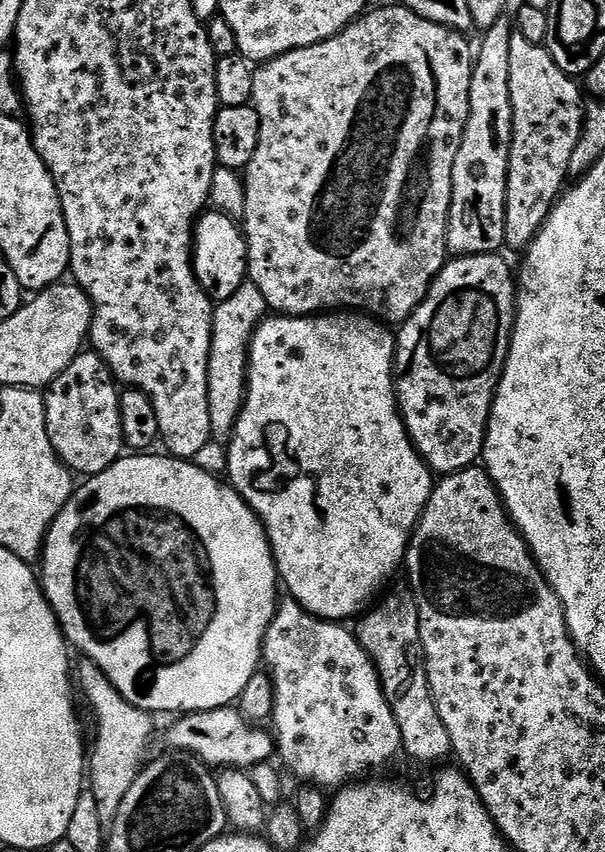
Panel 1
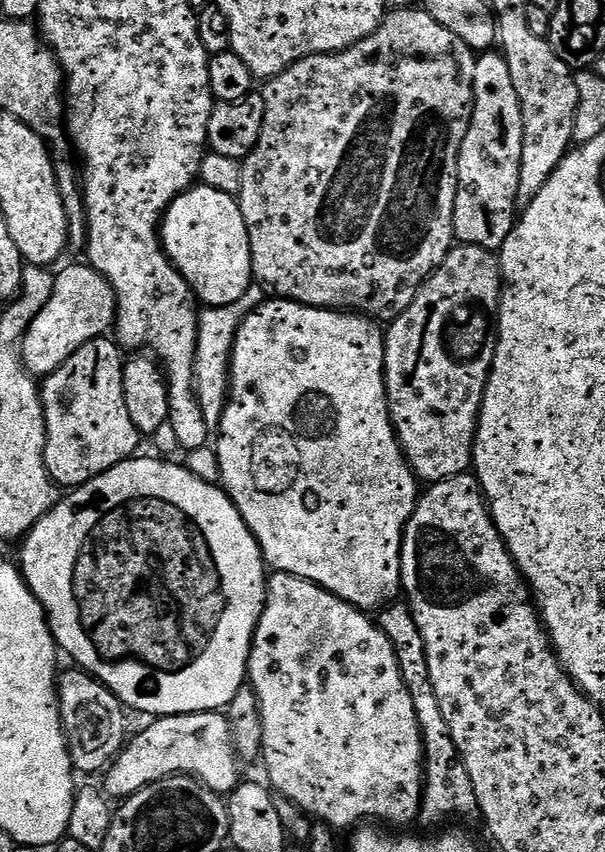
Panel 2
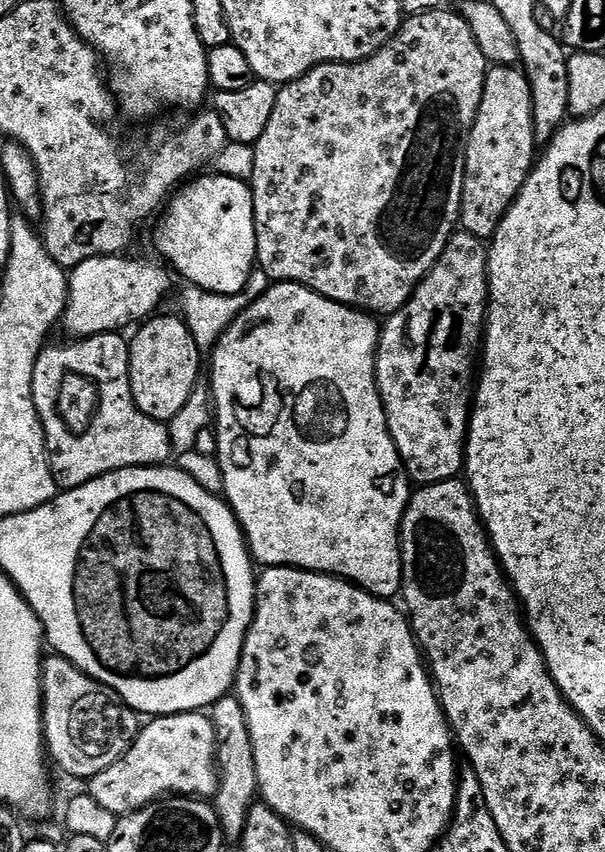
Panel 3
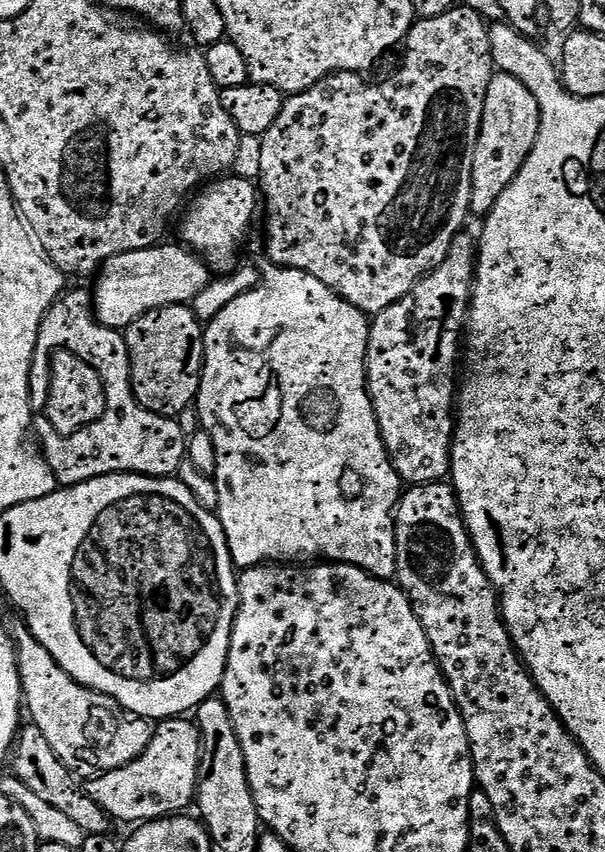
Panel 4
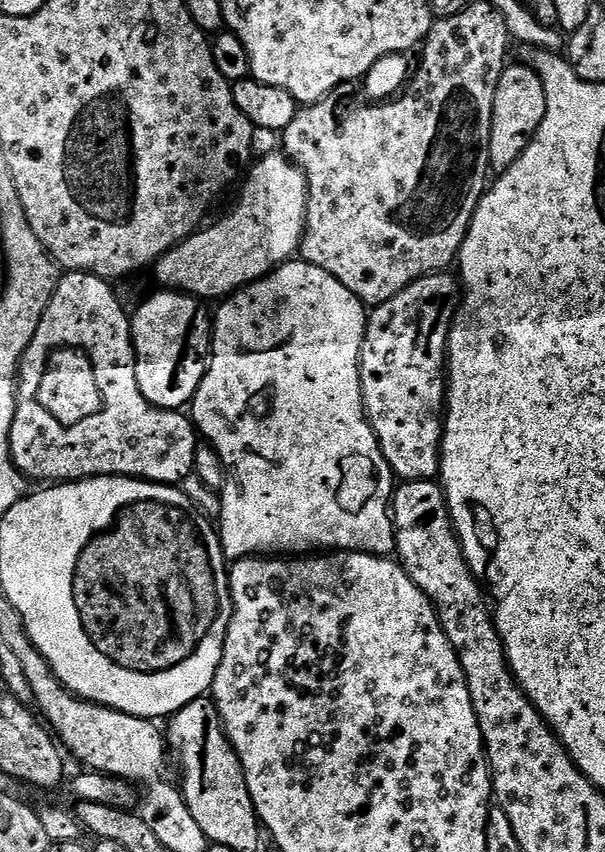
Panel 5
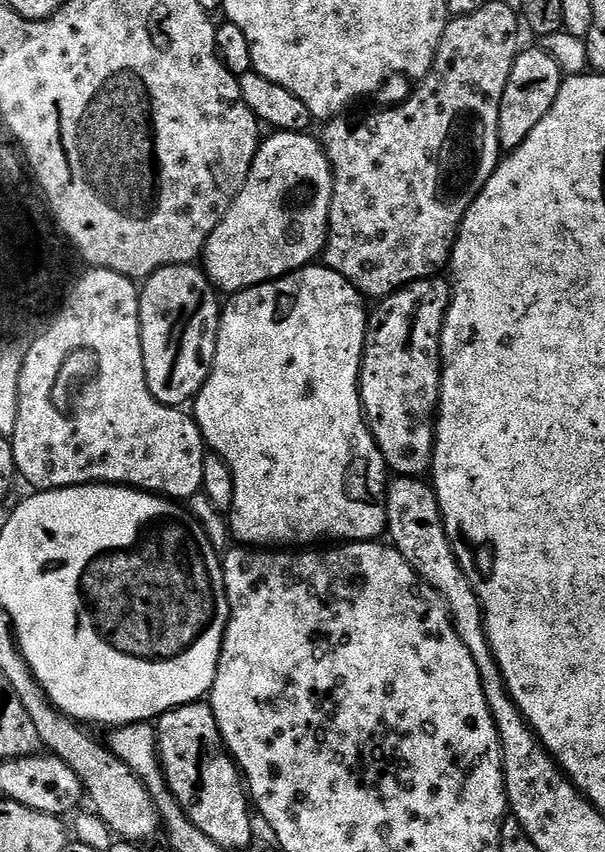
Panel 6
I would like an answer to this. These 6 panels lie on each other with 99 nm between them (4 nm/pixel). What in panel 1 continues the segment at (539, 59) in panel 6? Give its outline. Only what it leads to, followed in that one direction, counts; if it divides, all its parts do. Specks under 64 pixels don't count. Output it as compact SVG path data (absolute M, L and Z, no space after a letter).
M505 14L494 26L483 29L480 48L475 49L470 78L470 114L458 158L454 158L452 171L452 201L448 215L448 251L453 257L477 256L487 252L496 254L505 247L506 178L508 177L508 151L512 141L512 103L510 102L510 42L514 35L514 20Z

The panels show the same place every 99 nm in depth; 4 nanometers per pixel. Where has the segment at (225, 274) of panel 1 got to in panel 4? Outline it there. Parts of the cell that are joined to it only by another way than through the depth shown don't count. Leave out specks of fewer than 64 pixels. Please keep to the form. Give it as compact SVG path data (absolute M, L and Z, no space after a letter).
M235 174L211 181L189 203L182 224L181 239L211 265L226 264L245 240L257 204L259 206L260 196L253 181Z

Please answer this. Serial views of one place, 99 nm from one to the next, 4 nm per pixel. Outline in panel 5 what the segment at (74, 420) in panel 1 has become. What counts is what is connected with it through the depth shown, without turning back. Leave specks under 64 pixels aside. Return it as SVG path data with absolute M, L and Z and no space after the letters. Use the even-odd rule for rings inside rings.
M65 271L61 275L57 289L50 298L50 306L46 306L46 314L42 314L35 337L31 339L19 362L15 416L8 435L12 460L16 468L33 481L42 479L42 482L71 482L86 480L89 476L131 476L133 480L149 480L151 484L183 485L185 478L193 475L198 464L198 429L187 415L176 410L154 407L142 394L142 390L138 390L132 321L129 313L124 313L112 288L115 287L109 281L89 272ZM58 348L81 348L87 352L103 400L103 408L98 414L79 422L73 428L60 424L37 399L49 358Z

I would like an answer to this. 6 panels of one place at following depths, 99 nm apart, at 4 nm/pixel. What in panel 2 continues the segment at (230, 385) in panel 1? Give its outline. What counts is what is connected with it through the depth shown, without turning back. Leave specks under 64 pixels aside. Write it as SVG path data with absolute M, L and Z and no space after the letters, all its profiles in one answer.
M252 286L239 298L238 302L233 302L228 306L218 306L217 308L205 307L200 313L198 324L198 342L196 343L196 397L202 406L202 418L206 418L206 426L211 430L219 429L222 416L228 405L228 393L230 391L230 369L232 366L232 347L236 341L238 330L242 326L244 319L251 312L263 304L266 299L266 292L263 287Z

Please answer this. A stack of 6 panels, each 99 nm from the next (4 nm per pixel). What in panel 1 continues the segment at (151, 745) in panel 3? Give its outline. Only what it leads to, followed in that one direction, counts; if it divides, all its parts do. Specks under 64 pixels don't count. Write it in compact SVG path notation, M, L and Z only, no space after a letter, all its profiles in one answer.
M228 705L224 708L215 708L212 711L187 713L179 717L176 724L172 725L167 734L168 746L175 751L190 752L212 768L233 768L248 770L256 764L267 763L275 755L275 737L264 728L248 722L239 712L237 707Z

